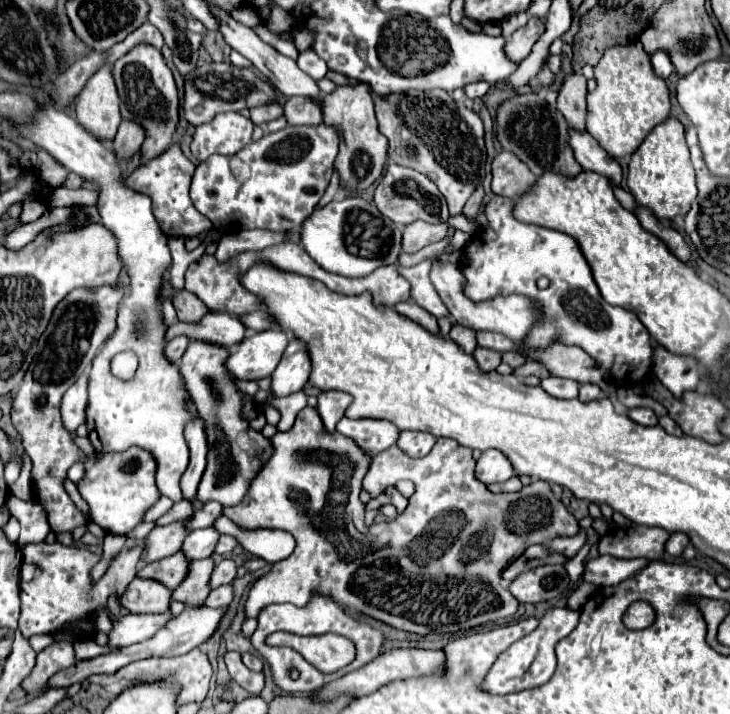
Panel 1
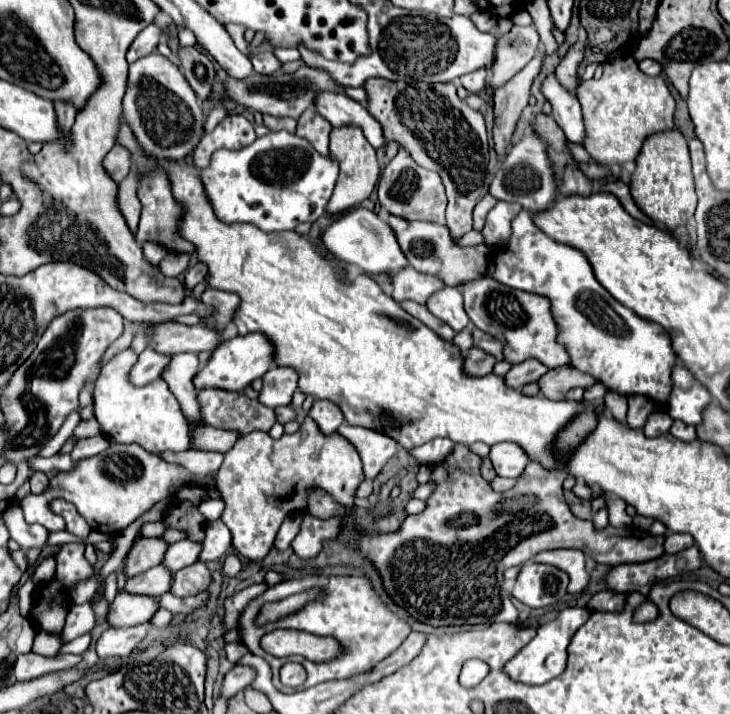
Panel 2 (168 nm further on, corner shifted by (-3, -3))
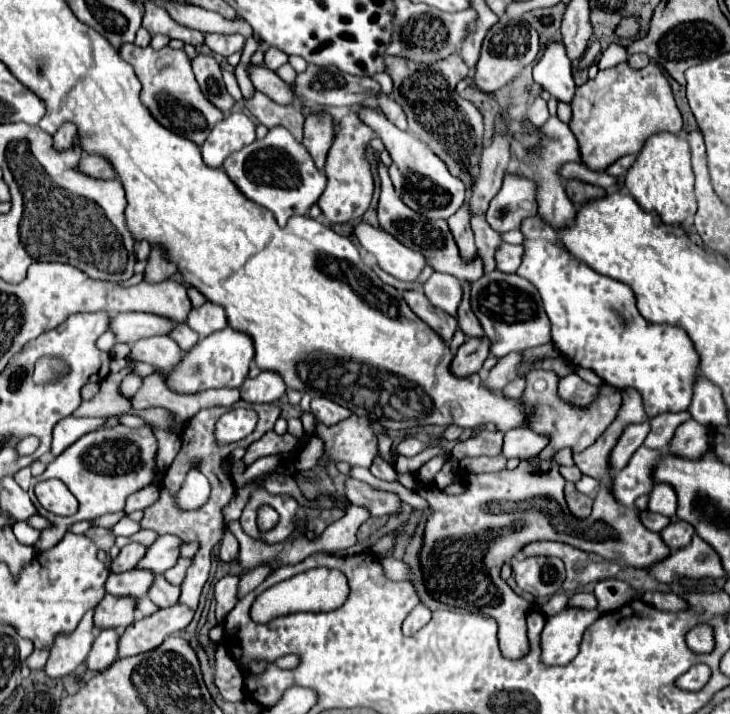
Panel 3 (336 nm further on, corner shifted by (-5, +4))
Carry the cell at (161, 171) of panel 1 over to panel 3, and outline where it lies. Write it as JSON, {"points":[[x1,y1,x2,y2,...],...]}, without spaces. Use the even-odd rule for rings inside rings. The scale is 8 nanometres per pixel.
{"points":[[153,246,151,248,151,256,147,260,147,266,143,270,143,280,145,282,163,282,163,280,175,276,175,272,177,272,175,264,167,262,163,258,163,252,157,246]]}

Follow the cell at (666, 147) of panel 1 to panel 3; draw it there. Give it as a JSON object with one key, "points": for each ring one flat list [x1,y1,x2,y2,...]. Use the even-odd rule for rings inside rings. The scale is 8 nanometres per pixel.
{"points":[[667,132,651,136,637,154,633,166,627,170,625,186,645,212,657,212,665,224,681,224,685,218,693,216,697,210,697,200,693,194,691,150,687,142]]}

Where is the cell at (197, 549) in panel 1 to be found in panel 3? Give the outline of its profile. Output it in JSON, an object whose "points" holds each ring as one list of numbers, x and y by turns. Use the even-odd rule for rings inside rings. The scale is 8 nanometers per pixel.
{"points":[[159,536,151,546,147,546,145,556,139,560,137,568,151,570,153,574,163,574,171,566,175,566,179,558,181,540,175,536]]}

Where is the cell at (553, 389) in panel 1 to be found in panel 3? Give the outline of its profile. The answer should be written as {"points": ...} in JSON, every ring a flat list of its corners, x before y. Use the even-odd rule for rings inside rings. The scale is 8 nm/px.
{"points":[[569,374,559,380,559,398,567,404,573,404,577,408,587,408,601,392,601,386,593,386,585,380,581,380,577,374]]}

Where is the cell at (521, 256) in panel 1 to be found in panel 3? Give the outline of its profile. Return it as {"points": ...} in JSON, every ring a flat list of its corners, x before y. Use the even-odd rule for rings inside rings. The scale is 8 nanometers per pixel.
{"points":[[539,216,523,220,521,232,525,234,525,254,523,262,517,270,517,274,531,284,541,294,545,312,551,320,551,338,557,350,573,364,581,368,593,370,605,384,625,390,625,388,635,388,643,396,643,406,649,418,655,418,657,414,663,412,685,412,691,404,693,396,693,384,697,378,697,368,699,368,699,354,691,342,691,338,679,328,679,326,667,326,667,324,649,324,647,320,641,318,637,306,635,306,635,294,633,290,619,282,611,280,609,276,601,276,595,270,591,270,587,264,581,260,573,258,567,254,563,248,559,248,557,242,557,232,543,224]]}

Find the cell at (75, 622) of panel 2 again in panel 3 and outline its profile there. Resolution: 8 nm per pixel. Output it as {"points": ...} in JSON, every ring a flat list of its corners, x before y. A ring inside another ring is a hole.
{"points":[[89,610,71,634,55,640,55,646,51,648,49,660,45,664,47,678,57,680,77,670,85,662,93,640,95,640,95,626,93,626,93,612]]}

